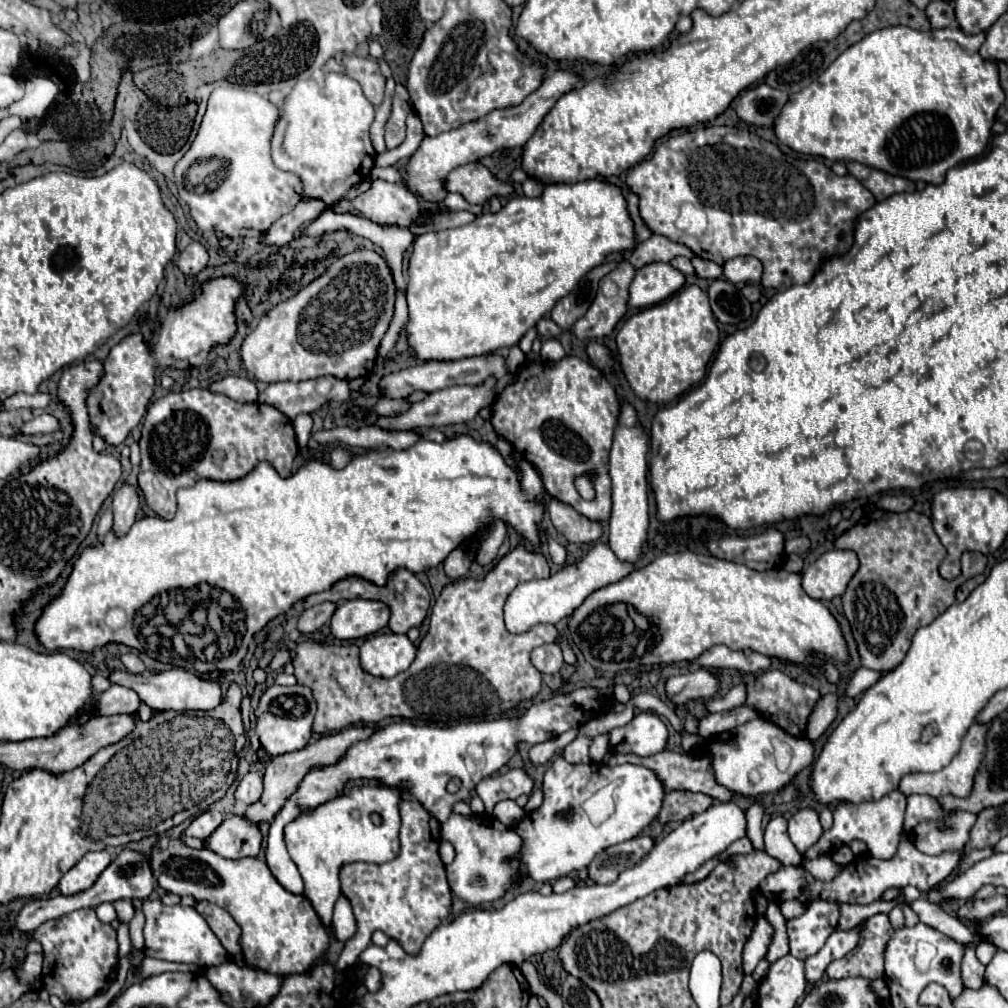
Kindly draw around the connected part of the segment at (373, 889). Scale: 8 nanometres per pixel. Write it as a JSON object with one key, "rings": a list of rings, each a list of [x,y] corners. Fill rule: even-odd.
{"rings":[[[402,801],[400,817],[400,853],[394,861],[382,865],[348,863],[340,869],[342,895],[346,895],[354,907],[358,933],[346,941],[336,963],[338,971],[356,965],[358,955],[370,945],[374,931],[384,931],[390,939],[400,943],[408,955],[416,955],[426,937],[450,915],[452,891],[446,883],[444,863],[438,855],[442,839],[440,823],[418,801]]]}

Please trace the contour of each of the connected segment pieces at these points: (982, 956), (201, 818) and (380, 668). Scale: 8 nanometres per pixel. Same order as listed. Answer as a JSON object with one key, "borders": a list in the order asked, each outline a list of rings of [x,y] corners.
{"borders":[[[[982,939],[982,941],[978,943],[978,947],[976,947],[976,957],[980,959],[980,963],[988,965],[988,963],[992,961],[992,957],[994,957],[994,953],[996,953],[996,951],[998,951],[998,949],[996,949],[996,945],[994,945],[994,943],[990,943],[990,941]]],[[[210,809],[210,811],[204,811],[202,815],[198,815],[190,825],[188,829],[184,831],[186,835],[190,837],[198,837],[198,839],[206,839],[210,837],[210,833],[224,821],[224,815],[216,809]]],[[[378,633],[360,647],[360,665],[374,677],[394,677],[410,667],[416,647],[406,635]]]]}

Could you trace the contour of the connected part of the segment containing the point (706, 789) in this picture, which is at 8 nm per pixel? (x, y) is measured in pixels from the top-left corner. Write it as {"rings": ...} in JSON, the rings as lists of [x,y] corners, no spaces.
{"rings":[[[660,751],[656,755],[650,757],[634,757],[634,753],[606,753],[604,755],[604,763],[614,767],[614,765],[622,765],[622,763],[634,763],[634,765],[644,765],[650,767],[652,771],[656,771],[658,779],[662,781],[662,785],[666,789],[680,789],[680,791],[696,791],[696,793],[706,793],[710,797],[714,797],[716,801],[726,801],[732,799],[734,793],[730,793],[730,789],[726,789],[724,785],[718,785],[714,781],[714,769],[712,769],[712,761],[710,761],[710,753],[704,753],[700,757],[690,755],[690,753],[674,753],[674,751]]]}

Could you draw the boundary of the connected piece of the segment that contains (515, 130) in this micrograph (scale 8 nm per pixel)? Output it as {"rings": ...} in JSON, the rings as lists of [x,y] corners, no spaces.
{"rings":[[[558,69],[554,75],[548,75],[540,89],[536,89],[532,95],[528,95],[520,105],[510,109],[496,109],[488,113],[484,119],[474,121],[466,127],[466,123],[458,129],[440,133],[438,137],[426,137],[420,145],[420,149],[412,155],[408,167],[406,167],[406,185],[410,191],[422,195],[428,201],[440,201],[448,193],[444,189],[444,177],[458,165],[478,161],[485,156],[502,149],[514,149],[522,147],[532,135],[534,129],[542,123],[546,113],[554,107],[554,103],[564,95],[566,91],[572,91],[582,77],[574,73],[572,69]]]}

